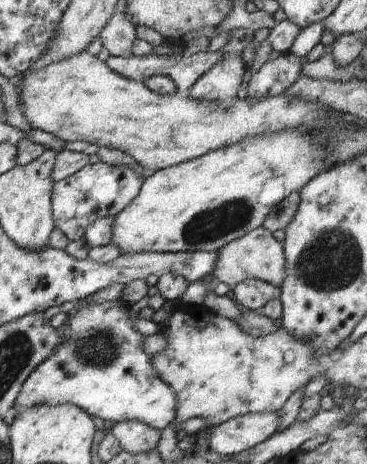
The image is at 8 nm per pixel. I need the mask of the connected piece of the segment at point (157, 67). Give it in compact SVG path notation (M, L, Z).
M206 51L189 57L158 56L153 53L143 57L126 58L110 55L105 63L116 74L141 83L148 77L167 76L174 81L178 92L184 92L222 60L222 51Z

